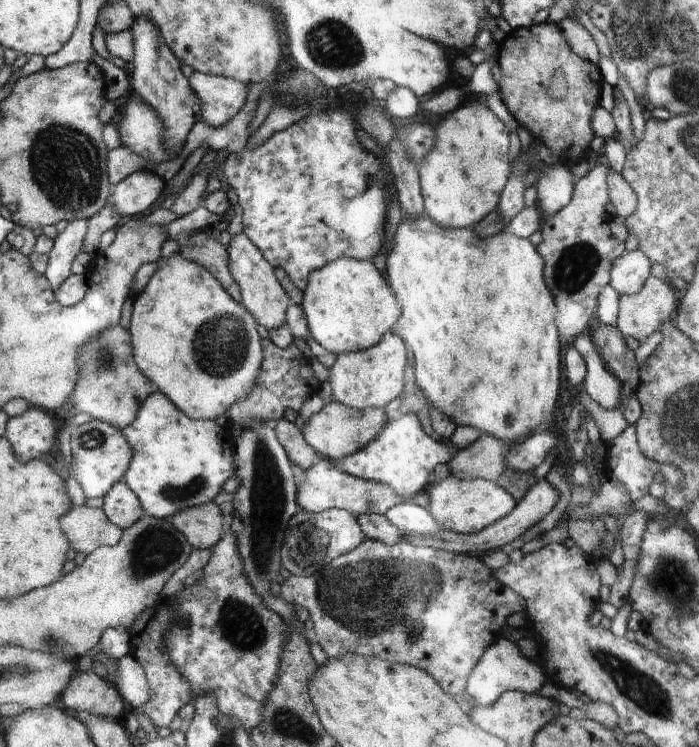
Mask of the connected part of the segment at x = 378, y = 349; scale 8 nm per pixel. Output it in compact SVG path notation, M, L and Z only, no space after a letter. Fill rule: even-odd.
M386 332L380 344L358 352L340 353L330 369L330 384L333 400L350 408L362 410L370 407L386 407L394 398L400 396L404 386L406 368L406 346L404 342Z

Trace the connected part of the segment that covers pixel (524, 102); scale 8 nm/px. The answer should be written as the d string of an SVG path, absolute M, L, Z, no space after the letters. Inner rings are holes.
M545 21L511 30L506 41L499 43L499 58L495 66L504 69L502 87L498 86L497 92L516 120L530 130L534 140L551 150L558 164L572 169L581 167L595 137L591 118L600 101L604 83L598 65L574 54L561 28ZM558 71L564 73L568 85L567 95L562 100L548 94L554 73Z

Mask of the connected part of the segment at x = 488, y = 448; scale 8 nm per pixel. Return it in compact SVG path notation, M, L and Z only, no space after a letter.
M482 434L479 439L474 441L474 444L468 448L460 449L448 462L451 474L459 479L481 478L492 482L497 482L502 472L509 466L507 456L513 450L513 446L518 446L522 440L518 442L506 442L505 440L496 440L496 437Z

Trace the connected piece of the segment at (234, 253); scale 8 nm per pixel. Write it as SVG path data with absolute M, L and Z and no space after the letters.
M240 233L232 237L227 251L230 272L242 295L240 304L254 316L257 324L262 324L268 331L277 329L286 323L290 300L274 275L274 267L266 260L258 247L251 242L246 234Z

